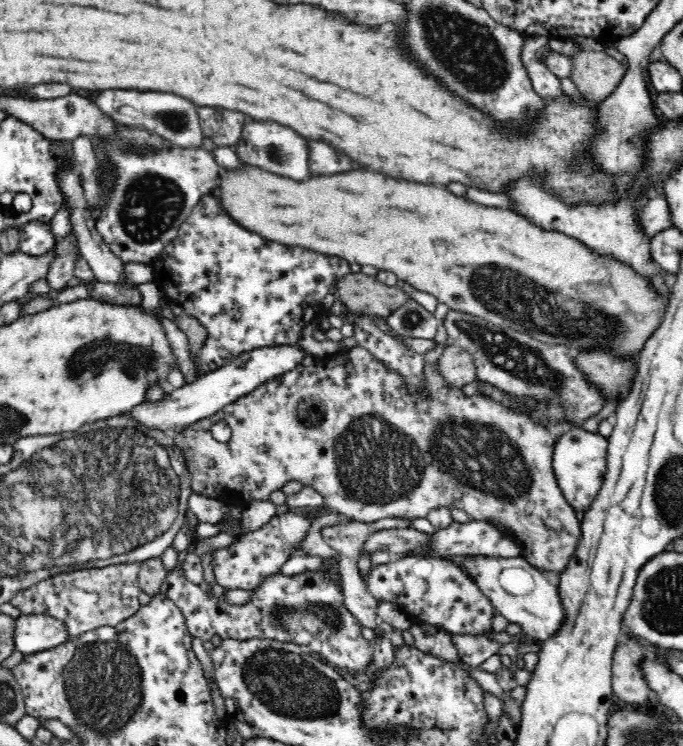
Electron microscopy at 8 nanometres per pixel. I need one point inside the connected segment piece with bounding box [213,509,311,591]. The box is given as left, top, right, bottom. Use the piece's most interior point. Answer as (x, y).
(245, 565)

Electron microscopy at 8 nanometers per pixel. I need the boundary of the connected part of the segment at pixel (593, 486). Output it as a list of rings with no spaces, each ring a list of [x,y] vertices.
[[[578,426],[566,430],[555,442],[554,471],[561,489],[576,511],[586,510],[597,498],[608,468],[609,440],[598,432],[584,431]]]

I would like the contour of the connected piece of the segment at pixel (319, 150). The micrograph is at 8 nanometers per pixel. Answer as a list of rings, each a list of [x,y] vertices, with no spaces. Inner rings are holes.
[[[306,140],[306,146],[308,146],[308,168],[310,168],[310,174],[314,176],[326,176],[326,174],[336,174],[336,172],[350,172],[356,168],[354,160],[336,150],[330,142],[326,140]]]

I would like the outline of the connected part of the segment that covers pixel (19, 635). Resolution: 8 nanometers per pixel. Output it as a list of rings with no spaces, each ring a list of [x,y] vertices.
[[[20,615],[14,619],[12,643],[24,655],[42,652],[66,641],[66,631],[54,619],[42,615]]]

